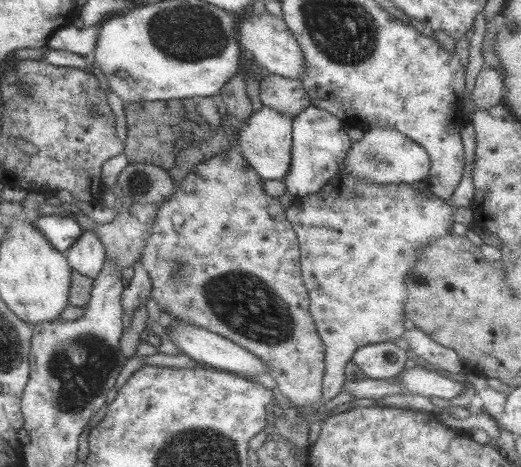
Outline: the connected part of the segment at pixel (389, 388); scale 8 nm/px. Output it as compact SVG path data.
M367 377L355 381L345 380L343 385L341 385L342 389L356 398L374 399L378 401L381 401L383 397L389 395L406 393L405 388L397 380L378 380Z

